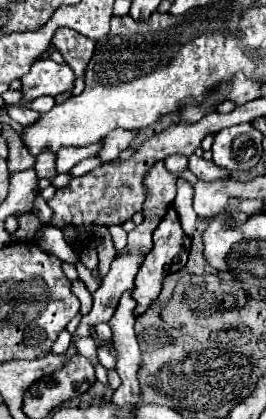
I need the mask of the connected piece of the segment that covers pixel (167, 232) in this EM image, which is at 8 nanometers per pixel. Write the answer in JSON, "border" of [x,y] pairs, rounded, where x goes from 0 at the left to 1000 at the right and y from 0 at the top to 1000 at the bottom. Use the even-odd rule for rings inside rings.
{"border":[[[639,499],[624,508],[624,523],[609,523],[609,532],[594,537],[594,547],[579,551],[579,589],[571,599],[549,609],[549,628],[534,632],[534,642],[519,647],[511,656],[511,671],[504,671],[504,690],[496,690],[496,709],[511,718],[511,737],[504,737],[504,752],[526,757],[556,742],[564,723],[594,714],[602,695],[609,695],[609,671],[624,656],[639,652],[662,652],[677,647],[692,632],[699,632],[699,618],[707,618],[707,599],[714,599],[714,570],[692,566],[692,551],[677,542],[677,527],[669,527],[669,513],[654,499]]]}

